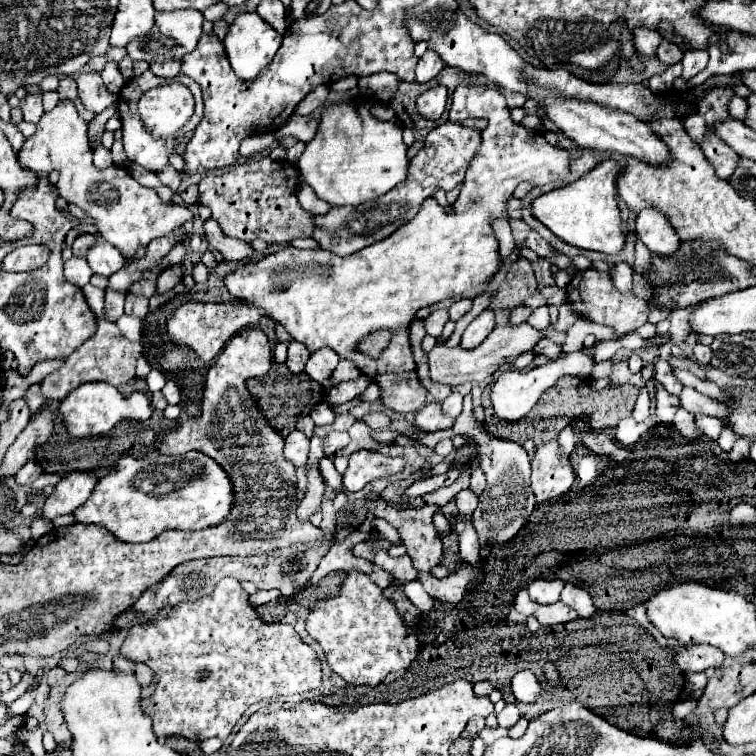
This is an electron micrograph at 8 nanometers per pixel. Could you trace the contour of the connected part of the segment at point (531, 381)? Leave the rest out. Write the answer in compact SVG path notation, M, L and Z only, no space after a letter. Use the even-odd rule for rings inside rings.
M574 351L574 353L566 353L562 359L548 361L548 363L534 369L502 371L502 373L496 375L496 381L494 381L492 391L490 391L490 399L492 399L494 411L504 421L518 421L518 419L522 419L522 417L528 415L528 411L536 405L536 401L540 399L540 395L548 387L552 387L560 377L572 375L572 377L580 377L580 379L590 379L592 377L592 367L594 367L594 361L588 355L584 355L582 351Z

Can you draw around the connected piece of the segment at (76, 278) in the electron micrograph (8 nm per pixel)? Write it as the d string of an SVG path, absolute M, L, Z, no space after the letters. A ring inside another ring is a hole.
M72 255L70 259L64 261L64 275L70 283L74 283L78 287L84 287L92 277L92 269L90 269L90 265L84 257Z

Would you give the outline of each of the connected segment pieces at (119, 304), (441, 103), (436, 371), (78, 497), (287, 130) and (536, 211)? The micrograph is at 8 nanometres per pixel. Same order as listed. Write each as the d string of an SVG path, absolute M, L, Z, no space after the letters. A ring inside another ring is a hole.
M106 289L106 315L108 315L108 321L116 321L124 311L122 311L122 307L124 307L124 297L126 295L122 295L120 291L114 291L114 289Z
M436 85L418 97L418 113L424 119L436 121L440 119L444 109L446 109L446 87L442 85Z
M508 323L504 327L496 327L486 337L486 341L478 349L472 349L472 351L458 349L458 347L436 345L428 353L428 359L430 359L430 375L438 383L452 383L452 387L464 383L464 381L484 381L484 379L492 377L504 363L510 363L518 355L522 355L526 351L532 351L536 347L536 343L540 339L544 339L544 337L546 337L544 331L540 331L540 329L536 329L536 327L528 325L528 323L522 323L522 325Z
M76 471L66 477L62 477L56 483L54 493L46 499L42 515L50 521L54 521L58 515L72 513L76 507L80 507L84 501L88 501L98 477L92 471Z
M292 115L290 121L286 121L286 125L282 125L274 137L276 139L282 139L282 137L294 137L296 141L302 141L302 143L308 143L314 133L316 133L316 127L318 127L318 121L308 115L308 117L302 117L302 115Z
M604 159L580 179L536 197L532 201L532 215L568 245L588 251L600 251L606 255L620 253L624 249L626 235L622 233L622 219L616 201L618 173L618 163Z

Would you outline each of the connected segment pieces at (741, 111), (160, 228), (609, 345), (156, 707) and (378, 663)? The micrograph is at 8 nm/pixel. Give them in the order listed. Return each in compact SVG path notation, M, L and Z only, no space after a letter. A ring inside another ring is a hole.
M732 97L730 99L730 103L728 103L728 113L732 115L732 117L738 117L738 119L742 119L744 115L746 115L746 101L742 99L742 97Z
M62 99L52 111L42 115L36 125L36 133L24 141L22 149L18 151L18 163L34 173L58 171L58 195L88 213L98 233L120 249L126 259L132 259L138 247L172 233L184 221L192 219L188 207L164 203L154 189L140 185L124 167L112 165L106 169L96 169L92 165L90 152L93 149L88 141L88 121L78 115L70 99Z
M596 339L596 343L594 343L594 361L604 361L604 359L612 359L614 357L614 353L620 349L620 347L624 347L626 343L624 343L624 339L618 339L618 341L606 341L606 339Z
M230 577L222 579L210 597L176 605L162 619L130 627L120 653L146 663L160 677L154 695L142 701L142 709L152 717L158 737L174 735L204 741L210 737L226 739L229 735L229 746L236 721L242 717L244 725L258 710L256 701L279 697L280 702L300 702L309 694L292 696L294 693L318 689L322 681L314 649L290 625L262 623L254 607L250 607L240 581Z
M358 569L346 571L340 591L336 595L320 599L310 609L306 619L306 631L314 641L320 643L330 669L338 673L346 683L354 685L378 685L390 671L406 671L420 651L416 627L406 627L396 613L396 607L386 597L382 597L382 589Z

